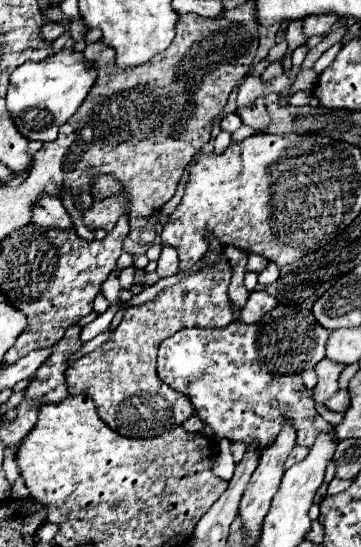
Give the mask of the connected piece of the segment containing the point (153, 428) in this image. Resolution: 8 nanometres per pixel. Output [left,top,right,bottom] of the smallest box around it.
[66,260,232,438]

